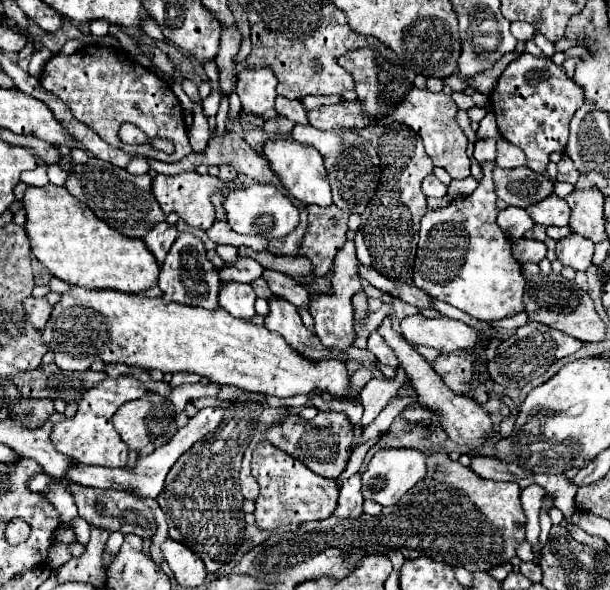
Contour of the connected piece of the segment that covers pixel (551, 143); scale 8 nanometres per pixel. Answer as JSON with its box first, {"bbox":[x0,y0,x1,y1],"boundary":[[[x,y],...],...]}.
{"bbox":[489,54,583,176],"boundary":[[[521,54],[501,74],[493,94],[489,96],[499,132],[505,140],[519,146],[527,156],[527,168],[547,176],[549,156],[563,150],[569,136],[569,122],[583,106],[583,92],[565,76],[563,66],[555,66],[551,58]]]}

